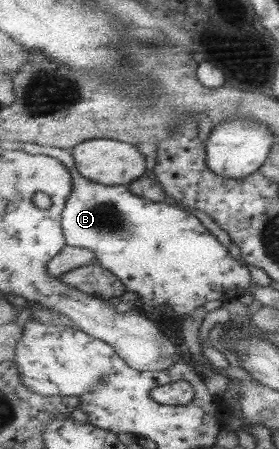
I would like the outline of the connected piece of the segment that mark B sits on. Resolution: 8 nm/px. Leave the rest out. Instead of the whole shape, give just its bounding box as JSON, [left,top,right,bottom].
[16,142,252,321]

